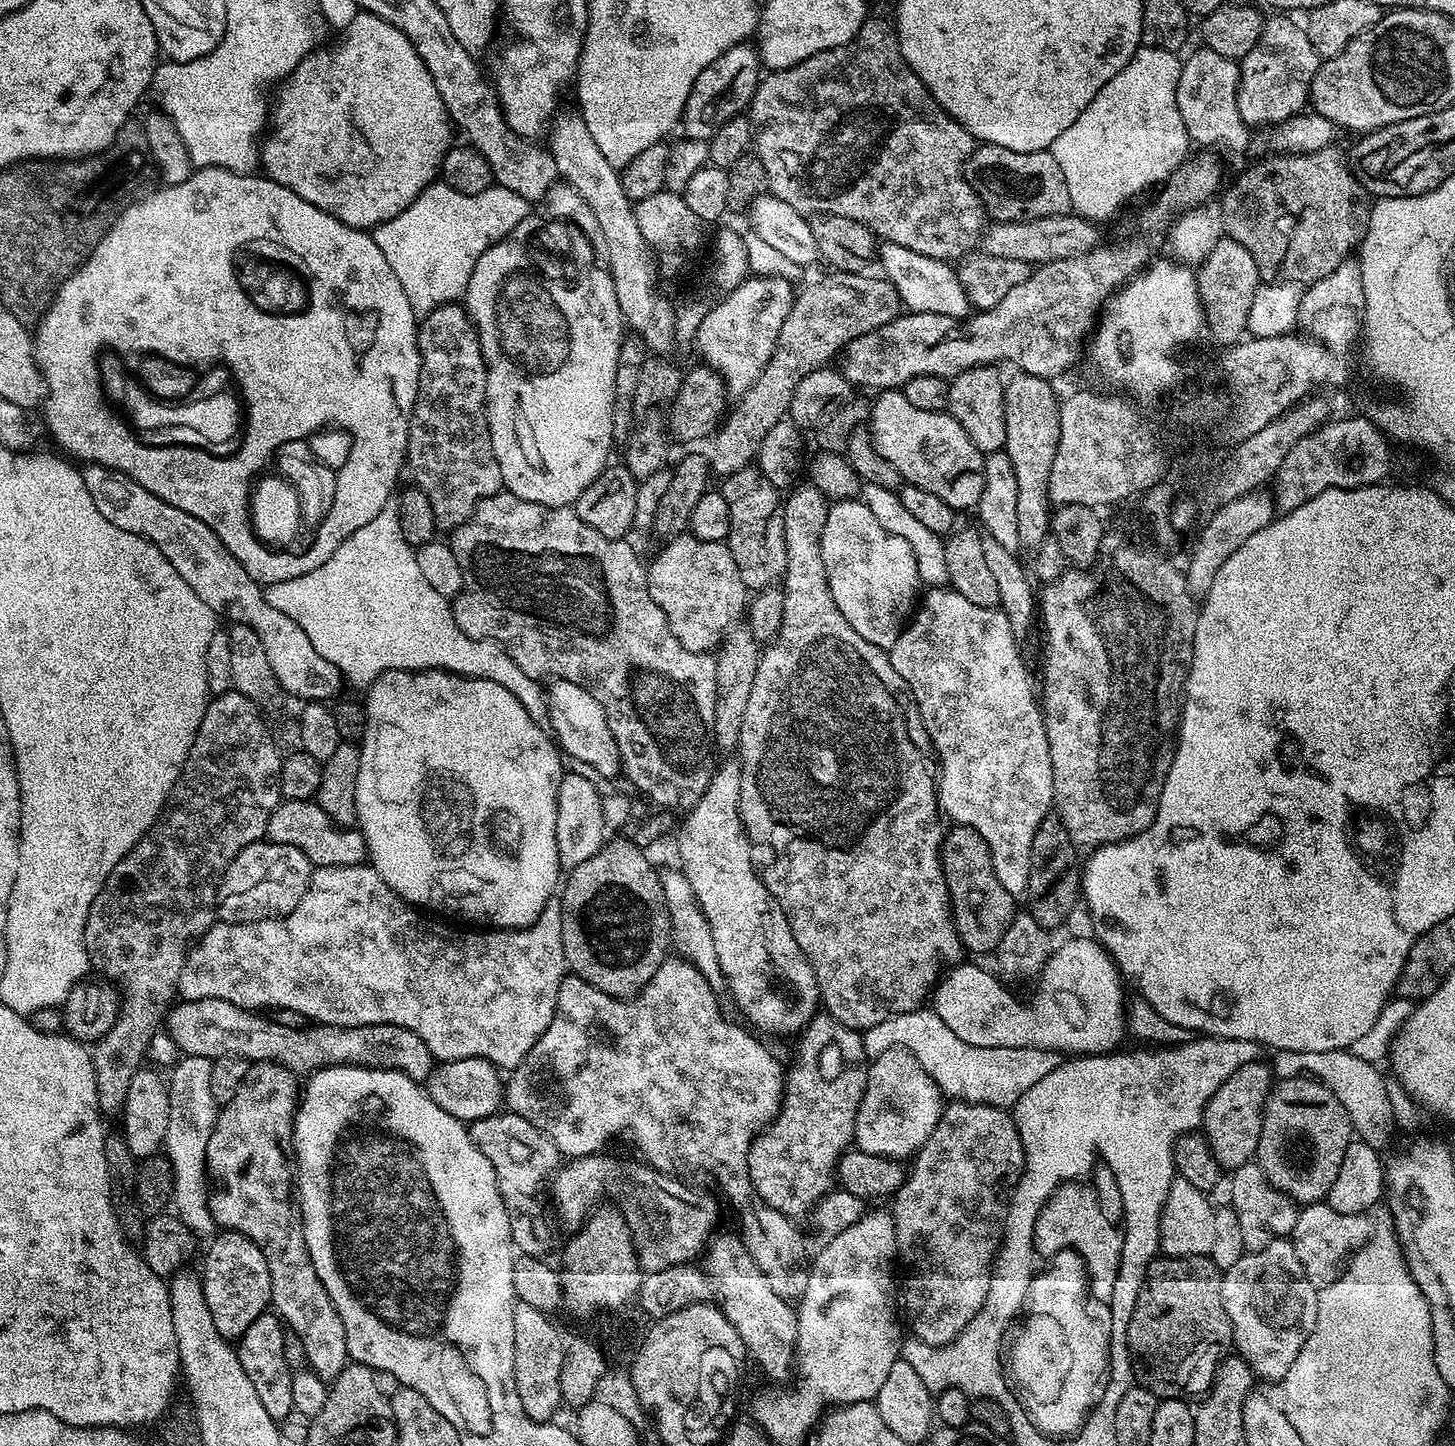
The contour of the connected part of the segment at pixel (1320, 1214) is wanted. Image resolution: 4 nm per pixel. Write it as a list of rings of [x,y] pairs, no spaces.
[[[1327,1202],[1305,1204],[1299,1209],[1297,1224],[1290,1239],[1298,1254],[1298,1262],[1302,1262],[1302,1270],[1306,1270],[1308,1281],[1323,1286],[1340,1277],[1354,1253],[1370,1238],[1374,1224],[1368,1219],[1363,1212],[1338,1214],[1338,1210],[1334,1210]]]

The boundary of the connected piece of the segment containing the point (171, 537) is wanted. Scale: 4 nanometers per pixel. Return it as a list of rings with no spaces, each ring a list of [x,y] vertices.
[[[89,464],[83,469],[83,474],[86,490],[90,490],[90,498],[94,498],[94,506],[98,506],[98,514],[102,514],[106,522],[114,522],[118,530],[130,530],[130,534],[138,534],[154,542],[154,546],[158,546],[158,550],[166,554],[170,566],[174,566],[174,570],[178,570],[178,574],[186,578],[186,586],[190,586],[190,590],[194,590],[194,594],[198,594],[198,598],[202,598],[202,602],[206,602],[206,606],[210,606],[210,610],[214,610],[217,617],[224,619],[225,616],[232,624],[250,626],[250,630],[258,634],[258,639],[262,641],[262,650],[266,650],[266,658],[270,661],[270,668],[274,670],[276,681],[285,693],[293,692],[294,695],[301,696],[301,701],[304,702],[328,702],[337,695],[335,692],[339,690],[340,684],[342,685],[340,671],[329,660],[322,658],[318,650],[314,650],[314,642],[306,638],[306,630],[302,630],[298,622],[276,610],[267,601],[265,589],[254,578],[250,578],[250,574],[246,574],[238,558],[234,558],[234,554],[226,550],[218,534],[214,534],[214,530],[210,530],[206,522],[198,522],[194,514],[186,514],[186,510],[178,510],[178,506],[162,502],[162,498],[150,494],[146,486],[138,486],[138,482],[118,470],[110,470],[101,464]]]

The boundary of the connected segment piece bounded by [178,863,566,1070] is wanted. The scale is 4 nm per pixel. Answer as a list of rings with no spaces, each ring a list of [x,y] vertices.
[[[367,863],[354,866],[317,867],[310,878],[310,886],[306,894],[302,894],[302,902],[294,906],[285,916],[272,916],[268,920],[255,920],[249,924],[226,924],[217,922],[210,930],[206,930],[189,947],[188,956],[184,960],[184,969],[180,975],[178,992],[184,1000],[201,1000],[202,998],[218,998],[226,1002],[234,1002],[239,1008],[253,1010],[298,1010],[306,1014],[309,1021],[317,1024],[329,1024],[335,1028],[357,1028],[367,1024],[393,1024],[406,1030],[414,1030],[422,1042],[430,1050],[430,1054],[440,1062],[445,1060],[461,1060],[462,1058],[486,1058],[497,1069],[511,1070],[526,1058],[526,1054],[540,1040],[540,1035],[550,1026],[556,1009],[556,999],[560,983],[566,975],[564,951],[562,950],[562,910],[559,903],[549,902],[540,911],[538,917],[529,928],[492,928],[491,930],[468,930],[451,928],[448,924],[439,924],[439,919],[417,910],[407,904],[376,871]]]

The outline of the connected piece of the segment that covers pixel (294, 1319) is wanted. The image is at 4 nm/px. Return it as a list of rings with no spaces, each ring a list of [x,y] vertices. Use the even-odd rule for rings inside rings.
[[[273,1060],[255,1061],[249,1067],[246,1078],[242,1078],[238,1094],[234,1094],[232,1101],[219,1109],[216,1125],[206,1146],[209,1177],[214,1181],[215,1187],[216,1184],[220,1187],[217,1192],[215,1189],[211,1193],[210,1203],[213,1221],[221,1229],[246,1234],[266,1254],[272,1283],[271,1307],[290,1329],[291,1335],[300,1339],[305,1348],[307,1367],[324,1381],[331,1382],[343,1370],[344,1365],[349,1363],[350,1357],[342,1318],[338,1318],[338,1310],[334,1302],[330,1302],[330,1294],[326,1294],[326,1286],[322,1286],[314,1270],[314,1262],[310,1262],[300,1210],[294,1199],[294,1168],[290,1163],[288,1147],[292,1138],[292,1119],[295,1118],[298,1107],[296,1080],[297,1073],[283,1064],[276,1064]]]

